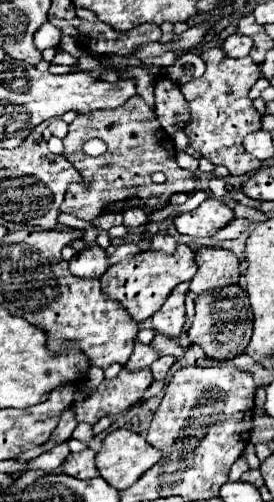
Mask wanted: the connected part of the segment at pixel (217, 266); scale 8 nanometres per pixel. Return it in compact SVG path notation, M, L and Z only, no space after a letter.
M204 246L196 250L196 262L198 272L190 282L190 290L194 294L210 294L222 290L224 286L238 284L240 260L234 252Z

